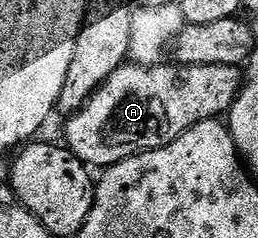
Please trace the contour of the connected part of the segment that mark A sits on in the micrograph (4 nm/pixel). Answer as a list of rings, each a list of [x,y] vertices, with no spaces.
[[[125,62],[81,108],[67,117],[63,143],[84,164],[103,170],[140,152],[174,142],[174,138],[186,134],[198,122],[223,117],[241,87],[242,72],[237,66]]]

